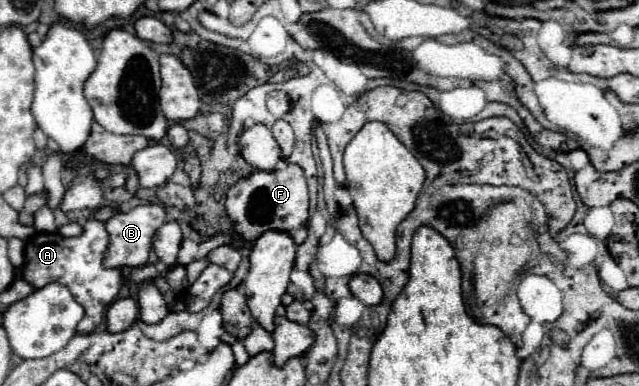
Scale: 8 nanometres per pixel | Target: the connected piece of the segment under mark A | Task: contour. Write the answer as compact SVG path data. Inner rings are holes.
M88 219L78 237L62 237L58 233L38 233L26 243L24 255L24 271L22 277L34 287L44 287L50 281L58 281L70 289L74 299L82 303L84 317L76 327L78 335L92 333L104 319L108 305L118 297L122 287L122 269L120 267L104 267L104 253L108 251L110 235L104 223L96 219Z

